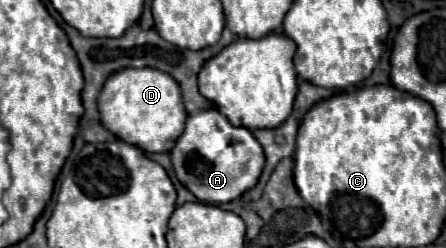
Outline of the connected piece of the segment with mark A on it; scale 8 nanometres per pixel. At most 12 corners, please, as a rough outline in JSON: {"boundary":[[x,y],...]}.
{"boundary":[[217,108],[189,116],[169,156],[201,202],[257,184],[263,148]]}

